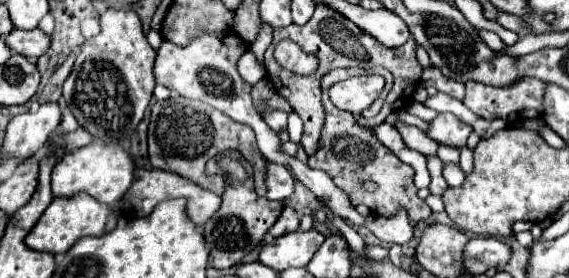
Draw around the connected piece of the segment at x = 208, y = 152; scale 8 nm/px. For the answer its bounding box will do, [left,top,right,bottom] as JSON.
[149,93,267,197]

